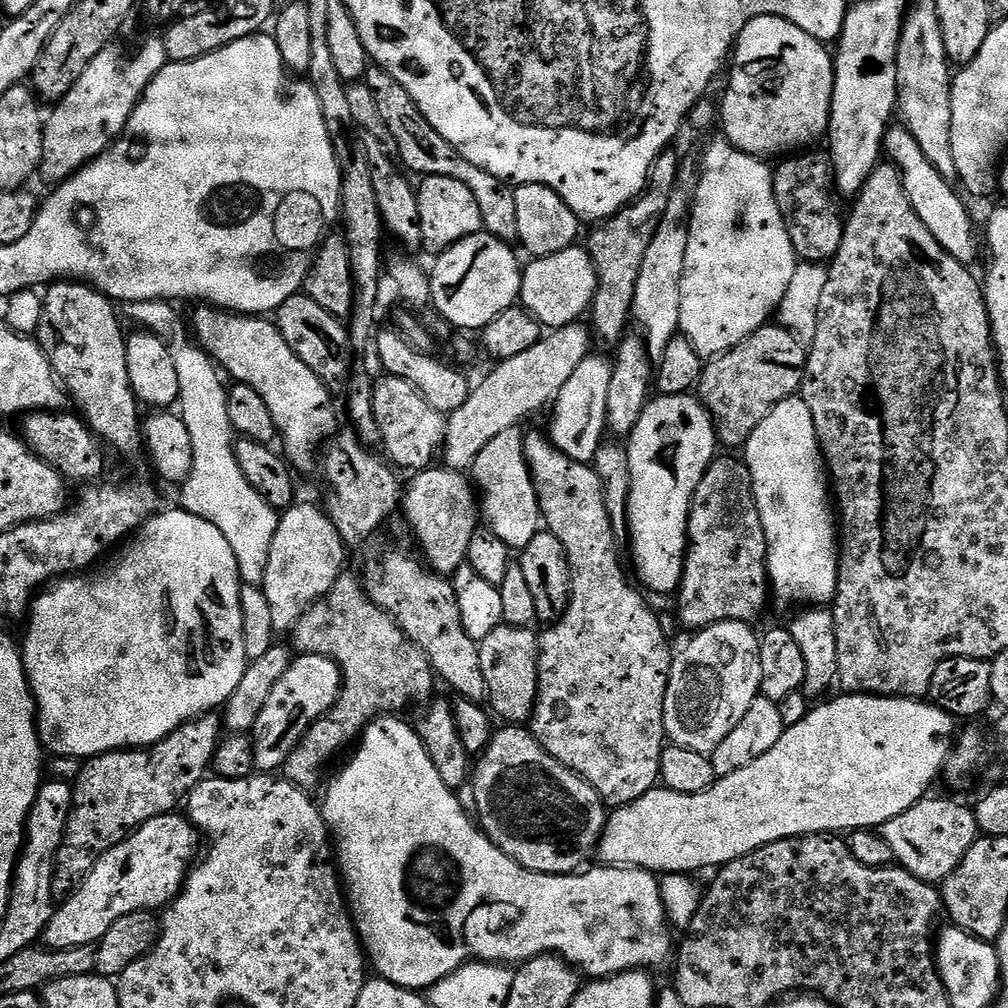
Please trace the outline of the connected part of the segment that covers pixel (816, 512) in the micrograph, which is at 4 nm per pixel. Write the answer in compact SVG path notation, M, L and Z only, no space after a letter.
M797 394L778 402L762 426L750 434L742 449L742 459L752 475L752 489L762 518L768 547L768 579L771 591L784 604L796 606L824 606L836 598L836 570L838 567L838 540L834 535L834 516L828 513L830 484L826 479L826 465L820 454L814 418L804 397Z

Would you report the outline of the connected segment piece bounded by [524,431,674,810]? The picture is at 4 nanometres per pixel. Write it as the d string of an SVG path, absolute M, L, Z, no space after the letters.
M529 431L524 437L525 442L525 462L528 464L528 472L536 488L537 498L540 500L540 514L547 531L553 532L562 542L566 550L566 558L570 566L572 575L572 594L566 614L555 624L545 627L539 633L540 657L538 658L538 694L536 695L536 705L532 711L530 721L530 731L535 736L547 752L554 759L562 762L562 766L570 769L575 776L580 776L602 797L605 805L609 809L621 808L624 804L633 804L642 794L646 794L650 789L657 787L660 778L660 759L666 747L666 737L664 734L664 699L666 698L666 686L670 678L670 670L674 659L674 648L668 645L668 636L664 633L664 628L660 625L660 620L648 609L648 604L628 585L628 580L624 577L624 568L620 565L620 556L616 553L616 543L618 537L612 528L610 514L606 514L606 498L604 497L604 487L598 478L595 467L592 464L583 464L566 454L562 454L556 449L555 444L547 435L540 432Z

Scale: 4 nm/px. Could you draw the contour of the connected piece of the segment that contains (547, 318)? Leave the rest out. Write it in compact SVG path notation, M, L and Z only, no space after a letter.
M573 246L558 254L535 257L521 271L521 305L547 329L555 330L575 323L591 309L597 290L596 267L592 256L582 246Z

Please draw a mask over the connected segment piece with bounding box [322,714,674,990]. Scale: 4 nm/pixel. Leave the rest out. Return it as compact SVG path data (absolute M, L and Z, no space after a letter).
M385 714L372 721L364 729L362 739L355 745L356 753L352 761L333 778L327 781L323 789L322 811L324 823L330 829L330 840L334 845L334 859L338 865L338 875L346 893L346 903L352 918L352 925L360 936L360 943L369 965L376 967L375 975L382 980L389 980L399 988L427 990L438 981L457 971L464 964L473 961L487 961L489 964L519 966L525 960L533 960L535 956L555 954L564 957L573 968L588 978L617 976L619 972L637 970L653 970L671 961L674 956L673 929L670 927L668 914L664 910L664 899L660 893L660 880L657 873L647 872L644 868L625 868L623 866L595 866L581 870L571 876L551 876L534 870L526 870L514 858L507 856L492 839L482 831L479 823L460 804L459 795L438 778L438 770L434 770L434 762L430 762L430 754L426 754L426 746L422 746L420 736L415 727L408 724L396 714Z

